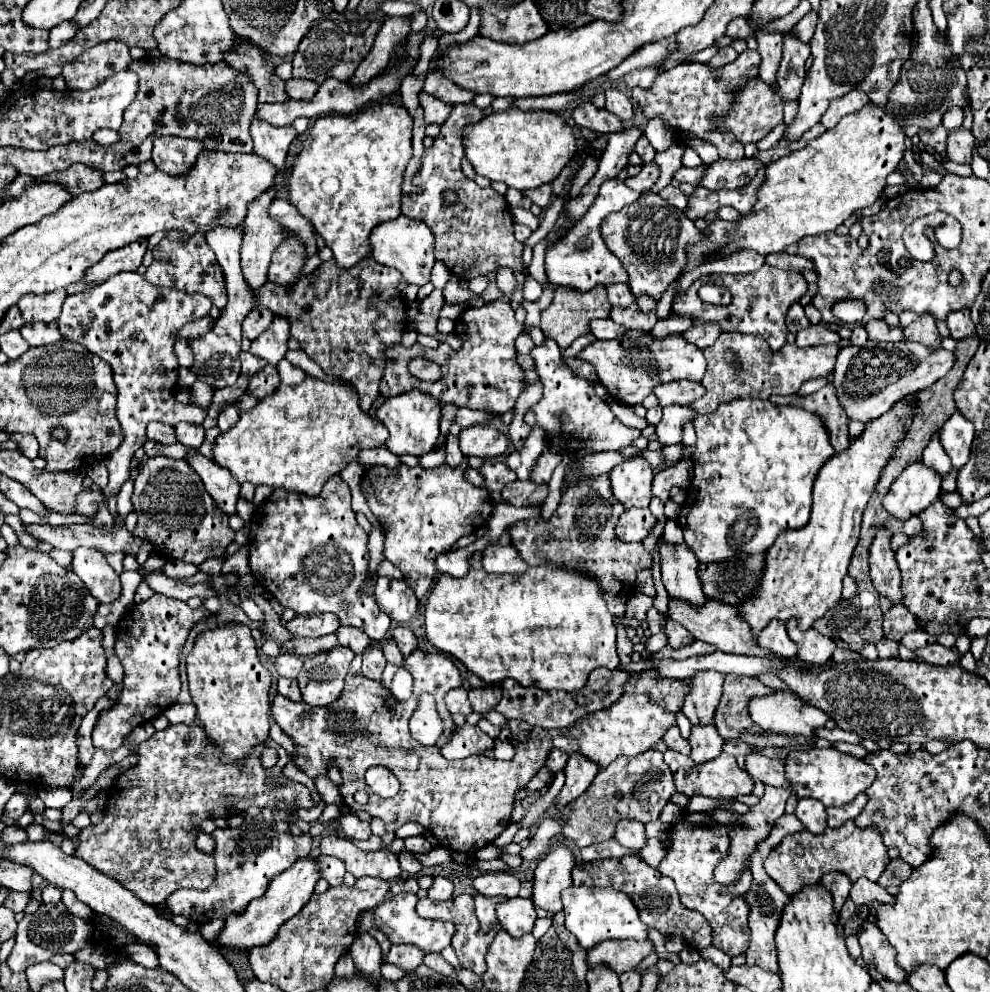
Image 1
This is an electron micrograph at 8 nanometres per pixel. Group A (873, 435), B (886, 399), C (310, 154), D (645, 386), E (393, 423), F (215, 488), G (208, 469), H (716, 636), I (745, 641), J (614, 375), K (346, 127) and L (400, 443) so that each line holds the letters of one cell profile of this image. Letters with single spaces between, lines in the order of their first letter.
A
B
C K
D J
E L
F G
H I

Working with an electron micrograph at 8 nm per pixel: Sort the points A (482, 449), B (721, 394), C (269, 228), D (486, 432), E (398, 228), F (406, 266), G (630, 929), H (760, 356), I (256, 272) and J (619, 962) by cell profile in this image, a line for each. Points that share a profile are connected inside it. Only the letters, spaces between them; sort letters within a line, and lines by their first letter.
A D
B H
C I
E F
G
J

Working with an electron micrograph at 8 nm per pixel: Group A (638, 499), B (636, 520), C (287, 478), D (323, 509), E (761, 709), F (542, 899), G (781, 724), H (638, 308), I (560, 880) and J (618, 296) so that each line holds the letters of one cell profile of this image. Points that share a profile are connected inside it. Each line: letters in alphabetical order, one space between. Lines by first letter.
A
B
C
D
E G
F I
H
J

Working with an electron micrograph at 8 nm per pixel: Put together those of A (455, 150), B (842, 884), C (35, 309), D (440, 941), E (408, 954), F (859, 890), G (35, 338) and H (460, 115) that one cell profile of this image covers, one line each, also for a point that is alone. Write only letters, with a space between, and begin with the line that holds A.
A H
B
C
D
E
F
G

